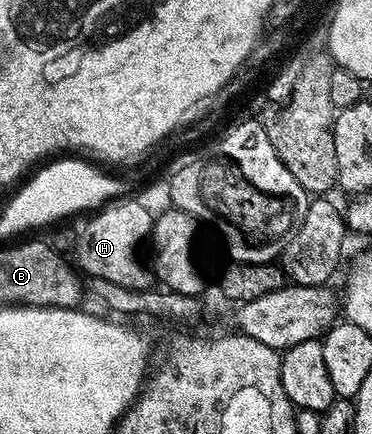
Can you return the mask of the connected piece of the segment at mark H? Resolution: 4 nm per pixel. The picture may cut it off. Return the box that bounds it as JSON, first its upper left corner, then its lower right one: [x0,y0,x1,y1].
[76,200,154,289]

